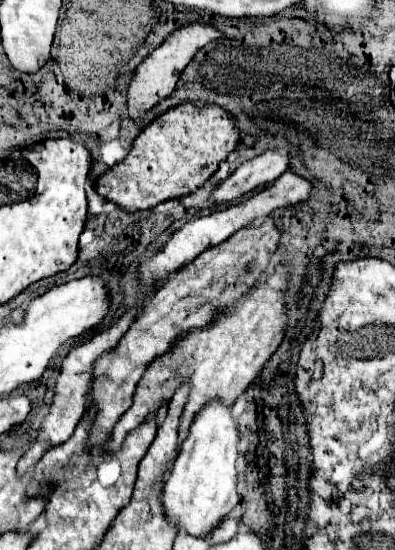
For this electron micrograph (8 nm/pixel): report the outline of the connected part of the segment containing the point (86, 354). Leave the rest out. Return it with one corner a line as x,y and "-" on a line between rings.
130,308
124,318
118,320
118,324
114,324
110,330
106,330
102,336
92,336
88,342
84,342
82,346
70,350
70,354
64,358
62,366
60,366
60,376
56,380
56,386
54,386
54,400
52,400
52,408
48,412
48,416
42,420
42,426
38,430
38,436
36,440
30,444
30,448
22,454
18,466
16,466
16,474
24,476
42,456
46,450
50,450
52,446
58,446
62,442
66,442
74,428
78,426
78,422
82,420
84,412
86,412
86,402
88,402
88,390
90,390
90,384
92,384
92,366
94,362
104,354
104,350
112,350
112,346
116,346
116,342
124,336
124,332
128,330
128,326
134,322
138,310
136,308

